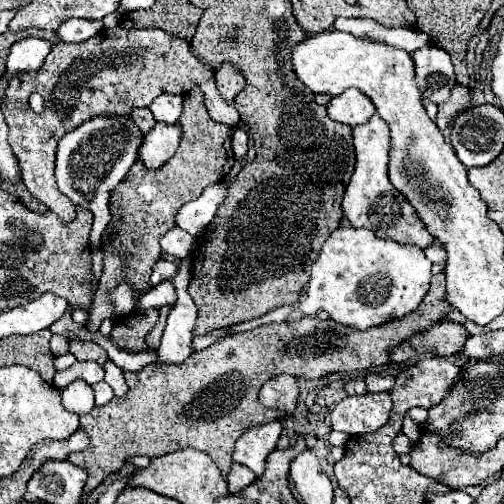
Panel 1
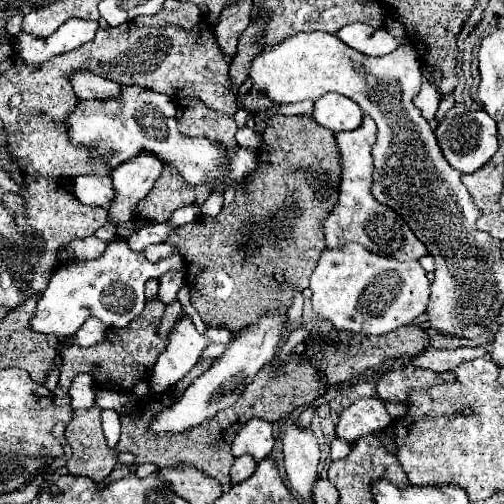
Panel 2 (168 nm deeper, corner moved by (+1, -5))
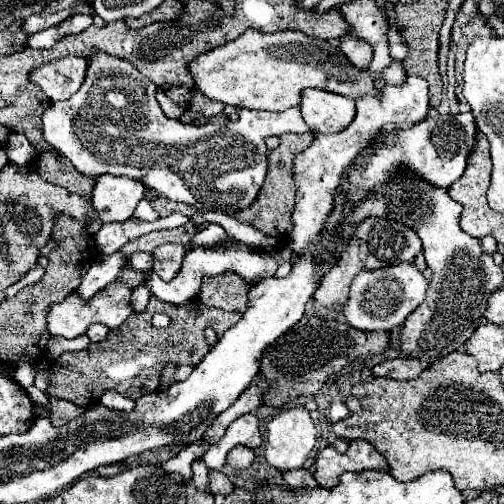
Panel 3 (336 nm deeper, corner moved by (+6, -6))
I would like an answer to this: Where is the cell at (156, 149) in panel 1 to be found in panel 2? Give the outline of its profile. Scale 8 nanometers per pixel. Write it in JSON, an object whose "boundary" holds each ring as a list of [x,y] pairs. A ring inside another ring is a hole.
{"boundary":[[[141,151],[127,163],[113,169],[111,179],[117,191],[109,219],[113,225],[123,225],[133,219],[135,205],[153,189],[163,169],[163,161],[151,151]]]}

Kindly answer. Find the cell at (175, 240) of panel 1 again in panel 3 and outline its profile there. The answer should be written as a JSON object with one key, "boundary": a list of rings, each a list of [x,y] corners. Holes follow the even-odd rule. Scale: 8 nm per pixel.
{"boundary":[[[138,252],[138,254],[134,254],[130,258],[130,266],[134,270],[140,270],[140,272],[150,272],[152,270],[152,262],[154,262],[152,254],[146,254],[146,252]]]}

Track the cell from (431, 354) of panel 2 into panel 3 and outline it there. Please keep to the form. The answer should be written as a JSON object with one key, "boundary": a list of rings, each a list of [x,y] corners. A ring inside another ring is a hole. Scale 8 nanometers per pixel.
{"boundary":[[[394,358],[394,360],[386,360],[382,364],[376,364],[372,368],[372,376],[374,378],[392,378],[392,380],[412,380],[424,368],[426,368],[426,364],[422,364],[418,360]]]}

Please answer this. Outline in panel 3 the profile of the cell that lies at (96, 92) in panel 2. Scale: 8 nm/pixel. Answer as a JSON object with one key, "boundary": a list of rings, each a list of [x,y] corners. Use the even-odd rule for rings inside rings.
{"boundary":[[[66,56],[62,60],[50,60],[48,64],[42,64],[40,68],[32,70],[30,72],[30,82],[36,84],[52,102],[58,102],[58,100],[68,100],[80,88],[84,74],[86,74],[86,58]]]}

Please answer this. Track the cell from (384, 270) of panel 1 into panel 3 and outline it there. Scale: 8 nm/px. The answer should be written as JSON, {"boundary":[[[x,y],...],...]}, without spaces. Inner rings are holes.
{"boundary":[[[408,262],[398,266],[388,266],[376,272],[360,272],[352,282],[350,300],[344,304],[342,312],[346,322],[350,322],[350,326],[358,330],[388,332],[396,326],[402,326],[404,320],[424,302],[426,290],[428,290],[428,280],[414,264]]]}

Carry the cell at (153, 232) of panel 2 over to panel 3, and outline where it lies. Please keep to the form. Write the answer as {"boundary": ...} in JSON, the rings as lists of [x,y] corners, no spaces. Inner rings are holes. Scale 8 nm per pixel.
{"boundary":[[[120,252],[112,254],[112,256],[100,256],[92,266],[90,270],[86,272],[86,276],[82,278],[80,286],[76,288],[76,294],[82,298],[82,300],[90,300],[96,292],[104,290],[110,282],[116,280],[118,272],[128,264],[126,256],[122,256]]]}

